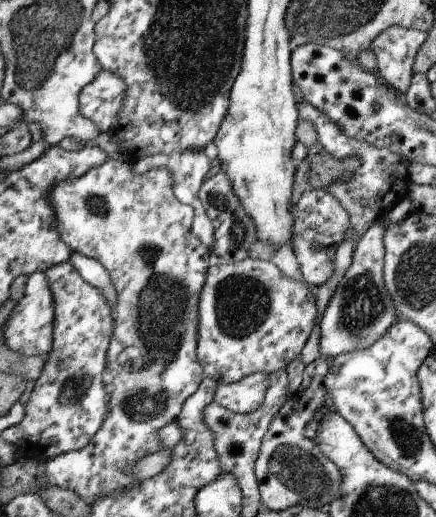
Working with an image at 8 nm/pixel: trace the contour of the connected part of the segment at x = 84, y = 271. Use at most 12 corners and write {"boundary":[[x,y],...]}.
{"boundary":[[73,253],[70,261],[91,286],[107,294],[117,310],[117,294],[98,260]]}

